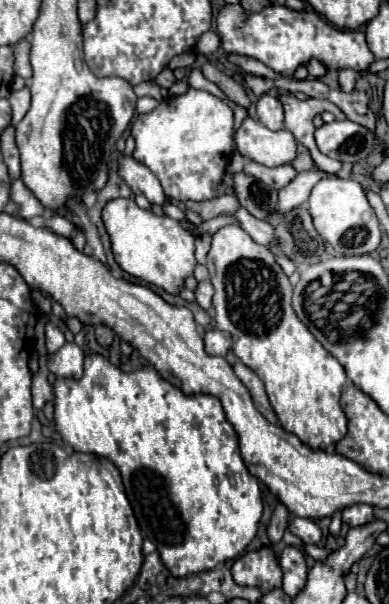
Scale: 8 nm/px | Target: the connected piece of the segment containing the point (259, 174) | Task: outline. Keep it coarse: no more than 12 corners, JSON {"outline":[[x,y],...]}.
{"outline":[[246,162],[244,172],[272,188],[284,188],[298,174],[290,164],[266,168]]}

